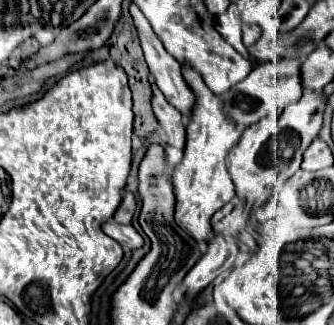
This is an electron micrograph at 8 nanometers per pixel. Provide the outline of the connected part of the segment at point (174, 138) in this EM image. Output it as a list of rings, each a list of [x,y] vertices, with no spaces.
[[[156,88],[156,96],[152,98],[152,108],[154,114],[168,138],[168,144],[182,150],[186,144],[186,126],[184,126],[184,118],[180,116],[180,112],[176,112],[166,100],[164,96],[160,96],[160,90]]]

